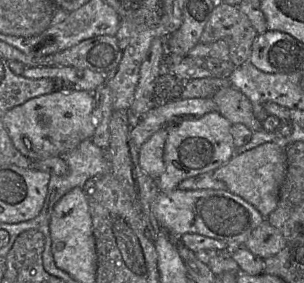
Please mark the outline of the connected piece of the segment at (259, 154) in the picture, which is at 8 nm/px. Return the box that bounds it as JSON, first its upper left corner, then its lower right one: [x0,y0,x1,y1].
[212,142,287,218]

